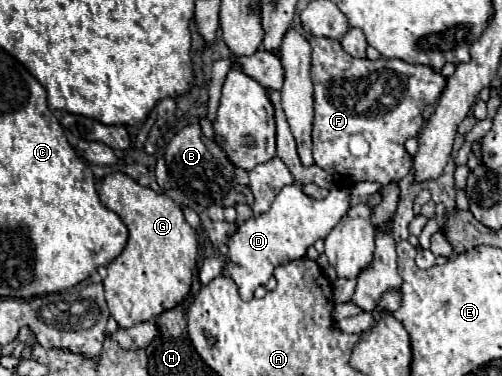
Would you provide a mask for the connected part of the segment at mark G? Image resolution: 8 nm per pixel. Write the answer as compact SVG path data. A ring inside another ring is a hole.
M113 172L101 180L99 186L101 202L119 214L129 230L129 240L125 250L107 266L107 278L103 280L105 298L111 310L111 316L117 320L121 328L131 328L137 322L151 320L161 312L175 308L191 290L193 266L197 264L197 232L187 224L183 210L165 194L151 190L149 186L141 186L137 180L123 172Z

